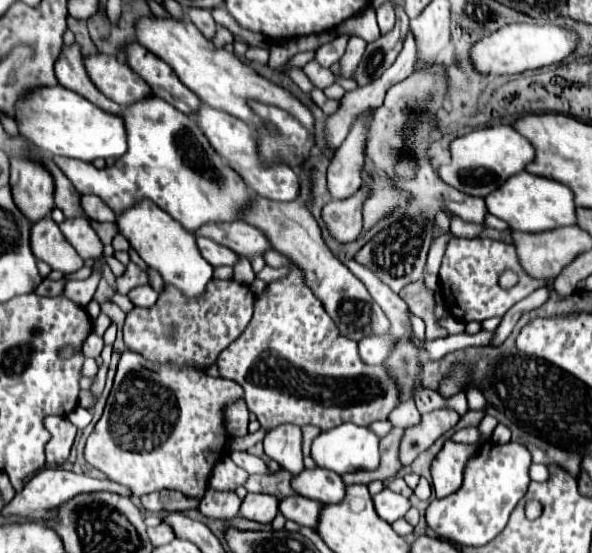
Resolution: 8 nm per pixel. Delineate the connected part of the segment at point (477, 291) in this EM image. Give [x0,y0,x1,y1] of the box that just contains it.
[440,237,554,321]

